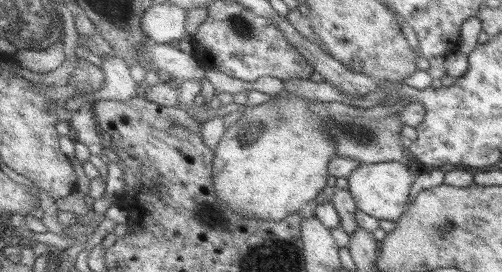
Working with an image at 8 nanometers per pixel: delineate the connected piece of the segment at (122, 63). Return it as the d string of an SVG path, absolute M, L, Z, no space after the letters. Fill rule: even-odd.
M118 55L103 56L103 69L106 70L106 85L94 92L99 100L120 100L131 102L139 96L141 83L131 76L131 64L128 59Z

